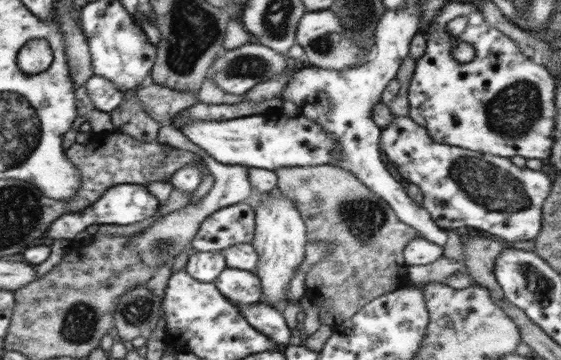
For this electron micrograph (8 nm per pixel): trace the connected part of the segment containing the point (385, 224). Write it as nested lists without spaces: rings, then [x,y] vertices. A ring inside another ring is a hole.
[[[323,164],[308,165],[307,167],[277,168],[275,174],[277,175],[278,182],[273,193],[283,194],[287,200],[291,200],[299,209],[306,226],[308,240],[329,243],[332,246],[331,253],[329,253],[325,259],[321,259],[321,262],[313,265],[311,271],[309,271],[306,276],[305,296],[309,297],[318,306],[318,315],[321,324],[331,324],[334,326],[345,322],[345,320],[350,319],[364,304],[371,302],[378,294],[393,292],[398,288],[410,284],[409,279],[406,277],[405,269],[407,266],[405,265],[404,248],[411,239],[421,237],[419,236],[418,230],[415,230],[405,222],[401,222],[401,220],[397,218],[395,211],[385,203],[385,200],[382,200],[378,195],[375,195],[367,188],[367,186],[363,185],[351,171],[343,170],[343,168],[336,167],[335,165]]]

